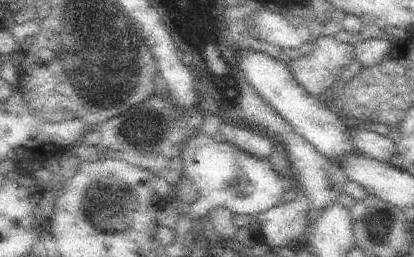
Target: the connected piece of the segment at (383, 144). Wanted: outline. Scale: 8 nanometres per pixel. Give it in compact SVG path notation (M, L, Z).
M357 123L352 125L353 142L361 154L391 164L398 155L394 141L376 133L372 127Z

